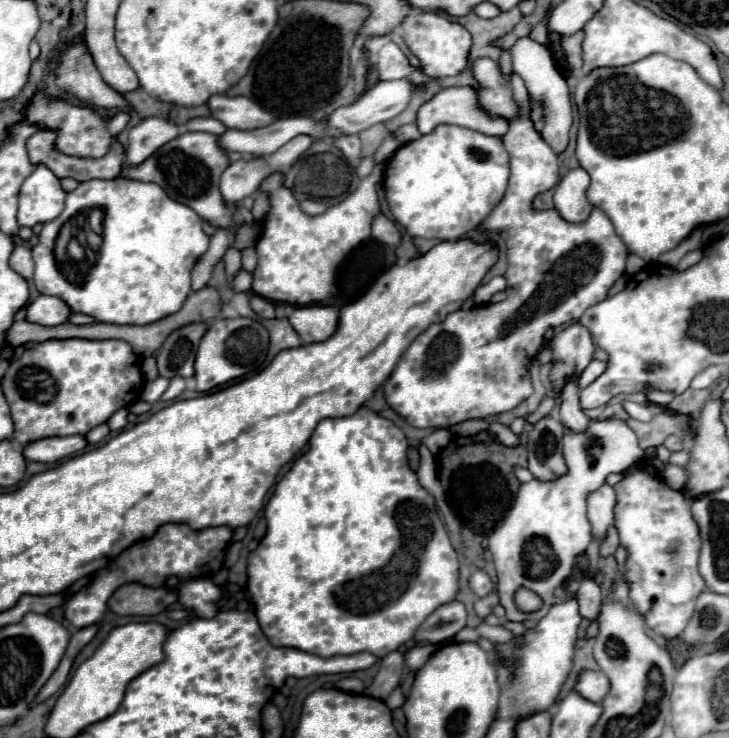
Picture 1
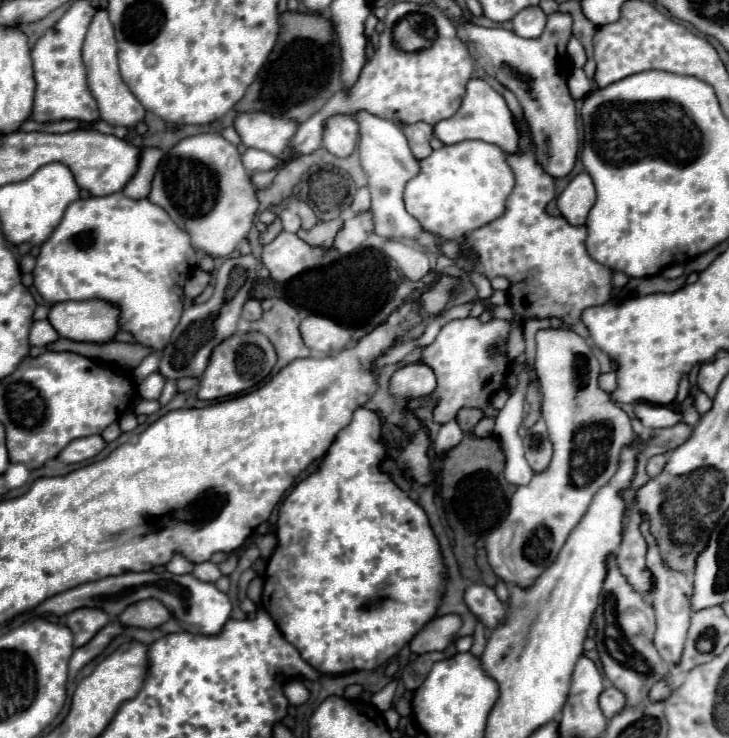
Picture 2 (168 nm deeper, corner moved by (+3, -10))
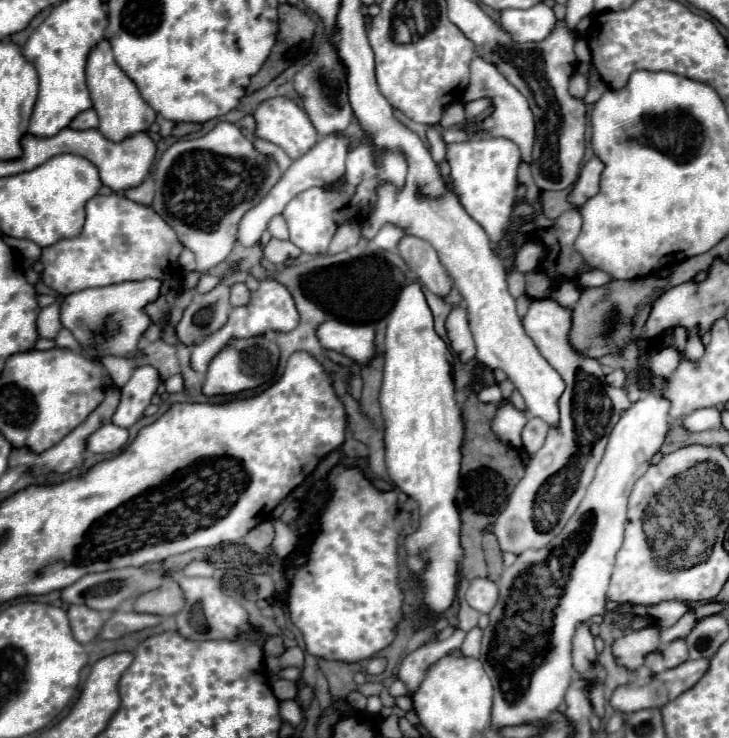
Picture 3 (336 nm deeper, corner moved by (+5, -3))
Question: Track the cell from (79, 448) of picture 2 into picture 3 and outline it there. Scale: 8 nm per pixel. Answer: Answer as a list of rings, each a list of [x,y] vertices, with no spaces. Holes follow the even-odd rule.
[[[104,423],[96,433],[88,439],[88,451],[90,453],[116,453],[120,451],[128,441],[128,429],[118,427],[114,423]]]

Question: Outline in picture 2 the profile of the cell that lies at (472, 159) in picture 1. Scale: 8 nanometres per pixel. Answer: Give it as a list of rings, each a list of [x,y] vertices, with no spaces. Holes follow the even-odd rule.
[[[464,140],[458,144],[442,146],[434,150],[428,158],[418,162],[420,172],[406,184],[404,204],[406,212],[414,216],[426,232],[434,232],[434,236],[446,236],[446,240],[454,240],[454,236],[466,236],[468,232],[496,220],[504,212],[506,198],[514,188],[514,174],[506,164],[506,154],[502,148],[494,144],[486,144],[482,140]]]

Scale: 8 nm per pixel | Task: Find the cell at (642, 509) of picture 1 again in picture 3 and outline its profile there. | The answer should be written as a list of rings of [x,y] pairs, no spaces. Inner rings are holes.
[[[684,639],[672,641],[670,645],[662,647],[662,657],[664,657],[664,665],[666,669],[674,669],[678,665],[682,665],[684,661],[688,661],[688,647]]]

